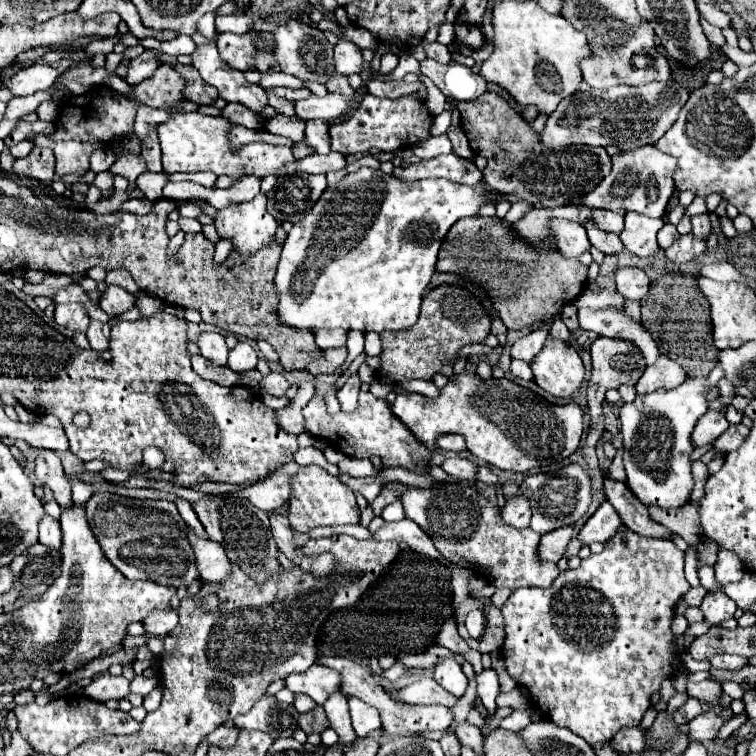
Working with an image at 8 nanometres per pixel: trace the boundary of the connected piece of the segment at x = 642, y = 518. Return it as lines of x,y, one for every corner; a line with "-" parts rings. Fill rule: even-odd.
604,478
604,494
606,500
618,512
622,524
626,524
632,532
650,538
672,538
672,532
648,516
648,508
632,496
628,486
618,480

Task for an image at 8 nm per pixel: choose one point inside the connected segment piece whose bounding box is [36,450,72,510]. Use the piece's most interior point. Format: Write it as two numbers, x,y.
48,466

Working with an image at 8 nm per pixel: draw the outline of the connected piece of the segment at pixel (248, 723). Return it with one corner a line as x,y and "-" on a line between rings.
264,694
262,700
258,700
246,716
238,716
234,724
246,730
260,730
272,738
288,738
296,730
298,716
294,706
278,702
272,694

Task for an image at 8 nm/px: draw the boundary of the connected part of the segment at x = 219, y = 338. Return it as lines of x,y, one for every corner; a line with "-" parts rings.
202,332
198,338
198,348
202,352
202,356
212,362
214,366
220,368
228,368
228,346
224,342
224,336
218,332

